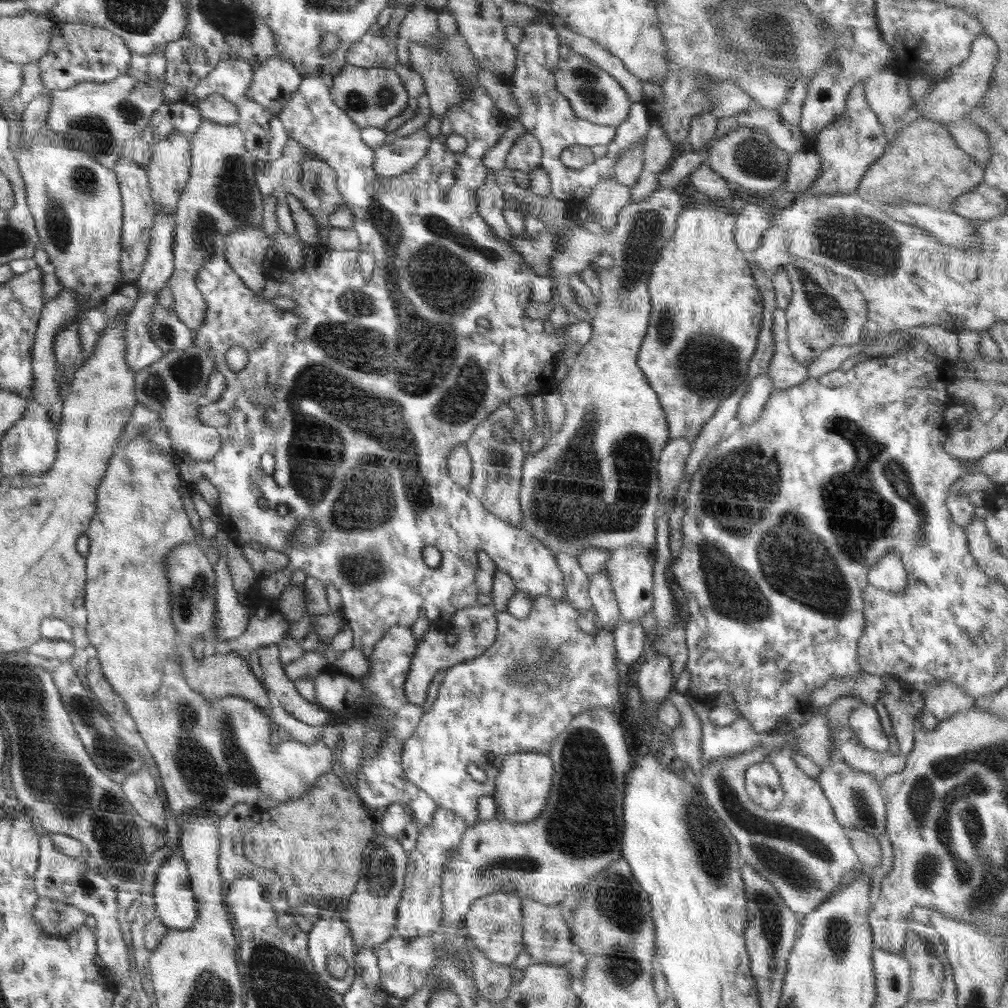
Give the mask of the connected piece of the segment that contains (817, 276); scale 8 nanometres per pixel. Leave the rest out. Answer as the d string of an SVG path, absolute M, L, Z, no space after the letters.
M807 260L784 266L793 295L785 310L787 345L802 366L809 367L831 346L850 346L864 339L862 327L868 316L866 299L850 278Z

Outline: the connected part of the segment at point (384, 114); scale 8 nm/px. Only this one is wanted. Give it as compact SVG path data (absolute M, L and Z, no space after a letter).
M348 64L334 76L329 94L361 129L367 126L382 128L391 118L398 116L408 107L409 98L394 69L364 69Z

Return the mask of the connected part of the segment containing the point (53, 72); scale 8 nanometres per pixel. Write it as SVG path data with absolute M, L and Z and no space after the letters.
M70 22L57 26L51 36L50 49L36 63L45 90L54 92L80 82L104 83L126 75L131 56L131 50L117 34L88 23Z

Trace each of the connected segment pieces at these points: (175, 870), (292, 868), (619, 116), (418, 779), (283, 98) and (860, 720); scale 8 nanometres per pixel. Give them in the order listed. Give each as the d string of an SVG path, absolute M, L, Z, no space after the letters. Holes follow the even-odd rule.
M180 850L161 865L154 885L156 917L169 929L184 931L198 919L190 875Z
M326 773L307 793L281 802L274 808L261 810L258 824L245 834L243 853L248 861L280 875L289 907L302 908L307 903L316 904L322 909L331 906L345 910L359 882L363 850L376 829L374 813L364 806L354 787L336 774Z
M575 51L559 57L555 75L556 89L568 99L576 116L598 125L621 125L628 117L633 102L628 93L610 74Z
M537 596L532 603L532 610L528 618L516 618L510 614L508 610L497 613L497 635L495 641L476 658L456 664L445 670L445 677L440 683L438 696L428 712L425 712L414 729L412 736L404 743L401 752L401 765L405 772L405 777L413 782L420 790L423 790L432 800L442 808L449 811L457 812L464 820L468 827L474 826L478 822L482 822L480 814L477 810L477 802L480 796L486 794L492 796L495 792L495 778L502 768L504 758L511 756L514 753L523 753L524 751L536 751L537 753L549 752L555 738L569 725L569 722L583 710L588 710L594 707L606 707L614 712L619 709L614 706L620 699L620 682L622 673L622 665L617 660L616 649L614 644L613 631L609 628L602 628L596 625L595 633L584 633L576 624L578 616L582 616L582 612L572 608L564 600L553 599L547 596ZM488 752L495 754L495 765L489 767ZM468 764L476 764L486 772L487 780L481 786L477 785L474 779L468 774Z
M271 56L262 66L254 67L252 83L244 98L252 99L276 116L300 87L300 75L292 62Z
M859 705L850 714L849 720L850 728L855 732L860 744L876 752L888 750L888 737L883 731L879 715L874 706Z

